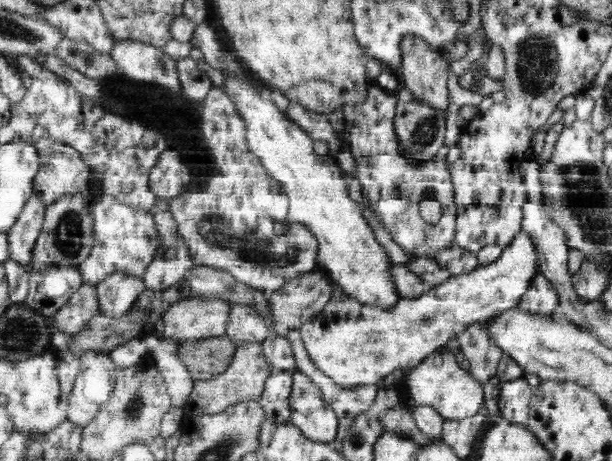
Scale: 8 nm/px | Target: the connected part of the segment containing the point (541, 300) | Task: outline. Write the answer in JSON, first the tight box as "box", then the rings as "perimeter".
{"box":[518,275,560,315],"perimeter":[[[539,275],[534,278],[532,287],[521,297],[518,305],[535,314],[552,315],[560,305],[560,296],[550,279]]]}

